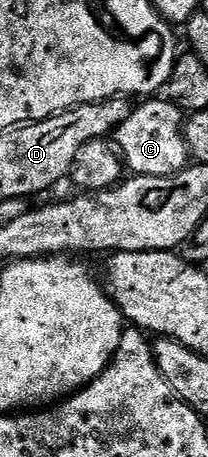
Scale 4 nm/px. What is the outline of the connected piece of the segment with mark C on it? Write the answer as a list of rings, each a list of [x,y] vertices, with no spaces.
[[[149,97],[138,102],[131,117],[127,117],[127,121],[117,127],[115,146],[133,175],[171,177],[191,163],[189,146],[185,140],[183,112],[167,97]]]

